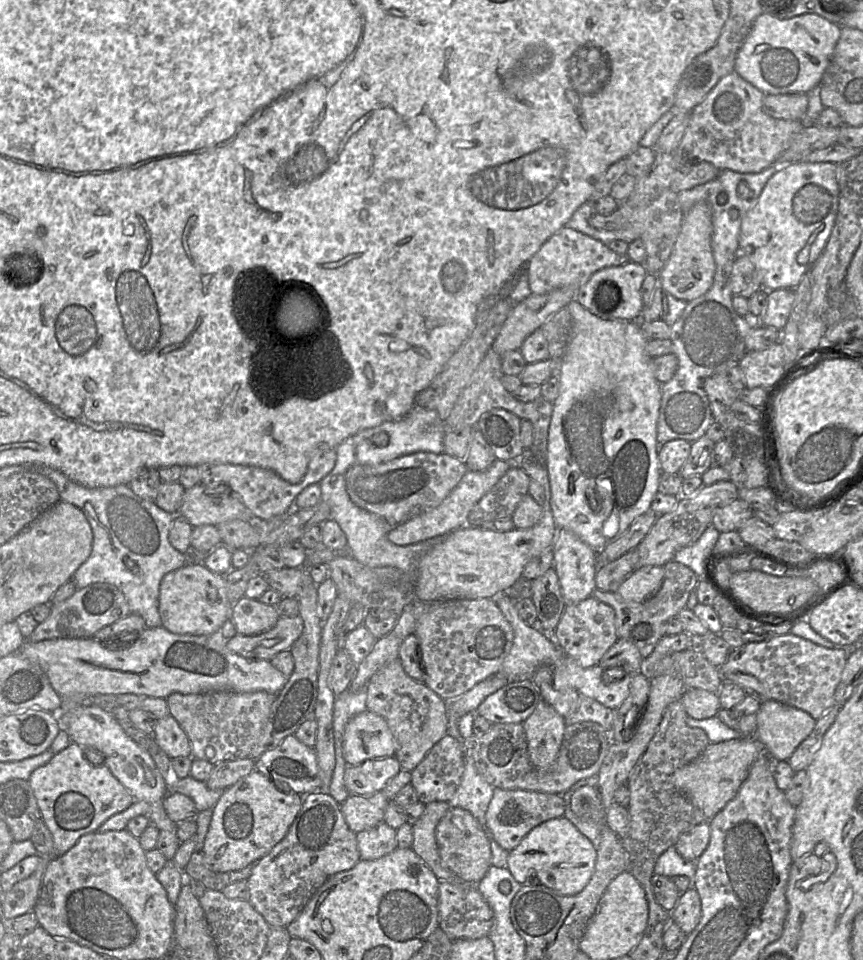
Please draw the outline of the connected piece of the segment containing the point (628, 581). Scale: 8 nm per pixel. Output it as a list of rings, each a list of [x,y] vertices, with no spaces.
[[[646,565],[631,572],[616,588],[626,601],[643,602],[654,596],[664,578],[663,566]]]

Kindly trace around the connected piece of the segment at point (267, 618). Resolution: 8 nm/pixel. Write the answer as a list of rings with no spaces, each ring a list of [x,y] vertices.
[[[246,596],[237,600],[231,609],[230,620],[240,635],[257,635],[272,629],[280,615],[274,605]]]

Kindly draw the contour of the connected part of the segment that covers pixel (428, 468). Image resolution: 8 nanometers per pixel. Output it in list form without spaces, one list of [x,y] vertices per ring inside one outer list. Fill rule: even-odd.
[[[420,451],[377,465],[353,465],[346,472],[345,481],[354,504],[384,517],[393,527],[439,506],[467,470],[464,460],[446,453]]]

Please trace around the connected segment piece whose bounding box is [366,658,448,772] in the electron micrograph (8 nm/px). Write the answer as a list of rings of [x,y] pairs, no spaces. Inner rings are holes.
[[[399,658],[385,664],[366,686],[367,710],[382,716],[397,743],[395,757],[403,770],[412,772],[433,746],[448,734],[447,703],[424,682],[411,678]]]

